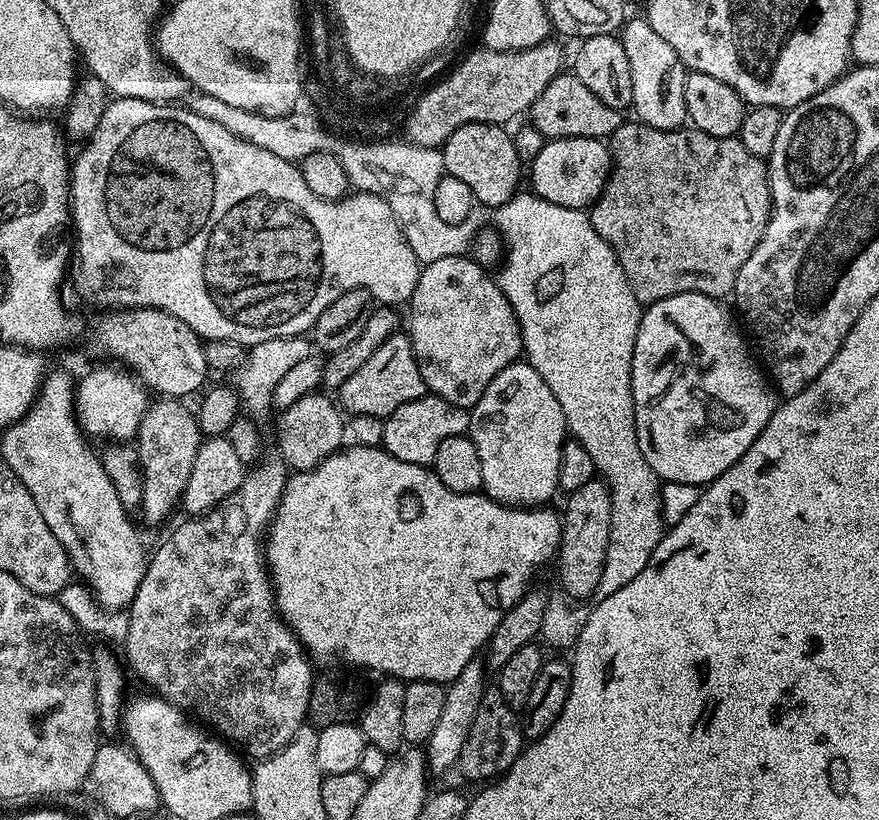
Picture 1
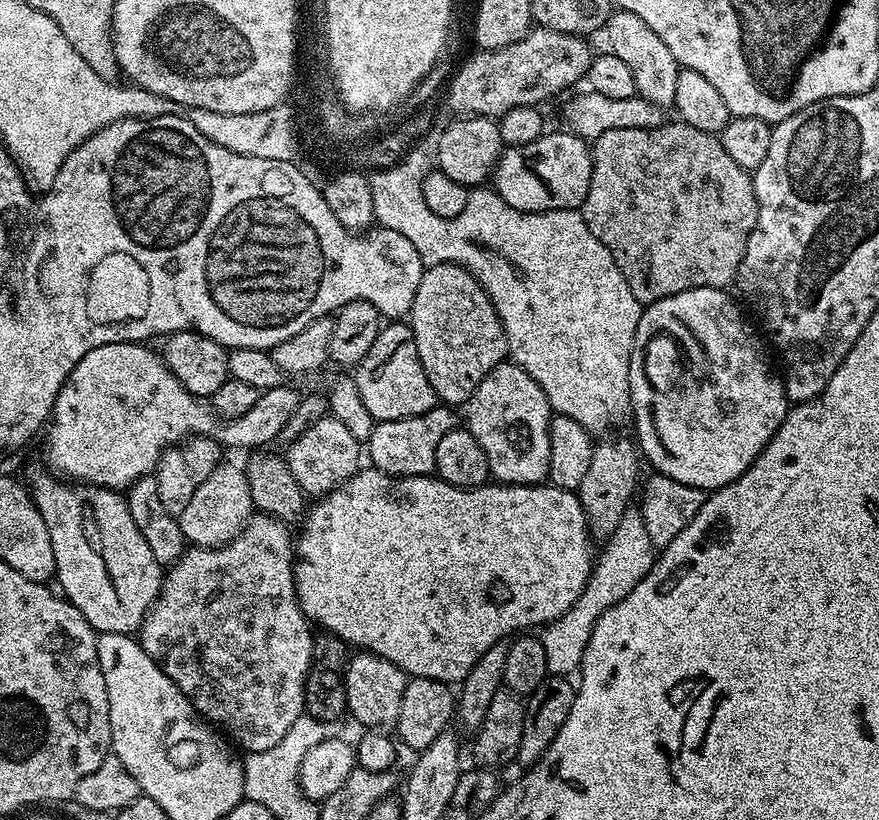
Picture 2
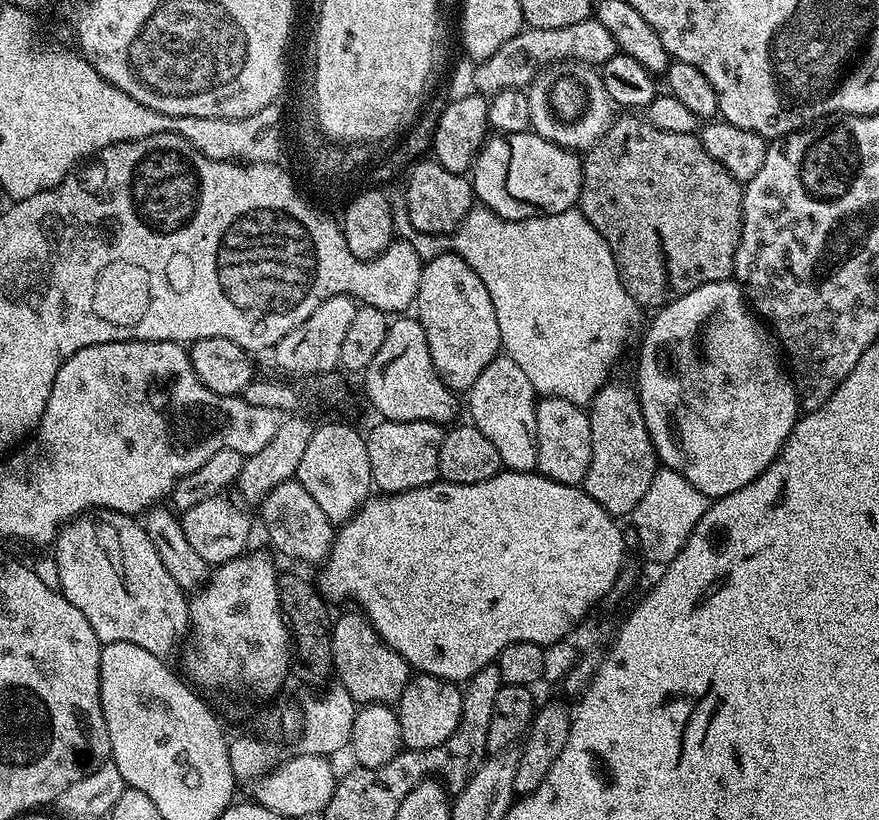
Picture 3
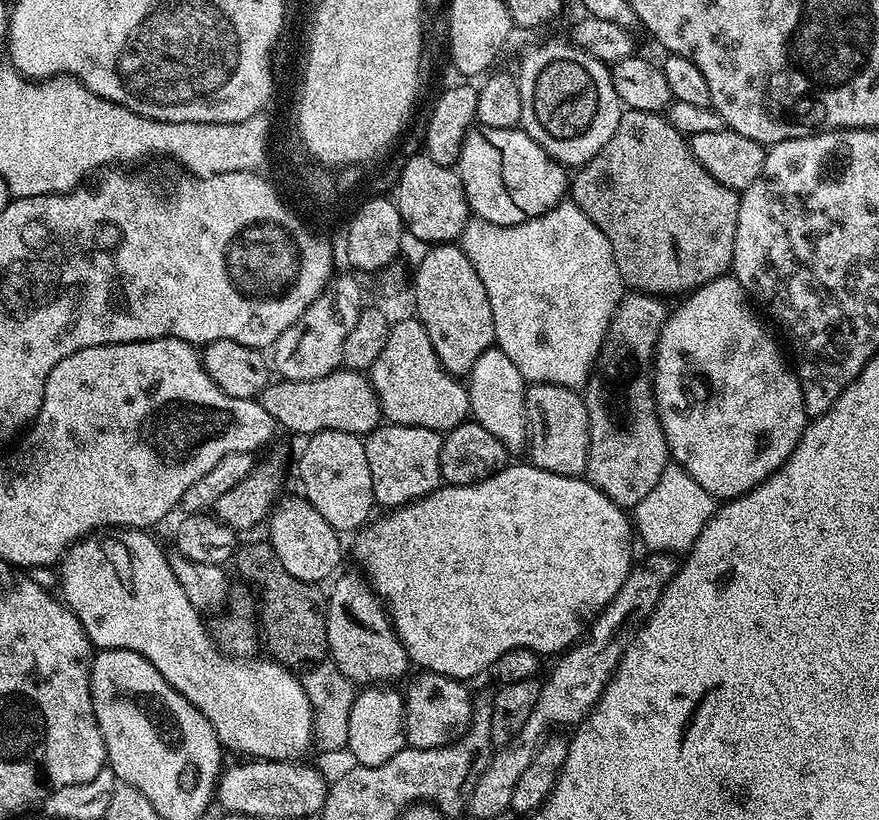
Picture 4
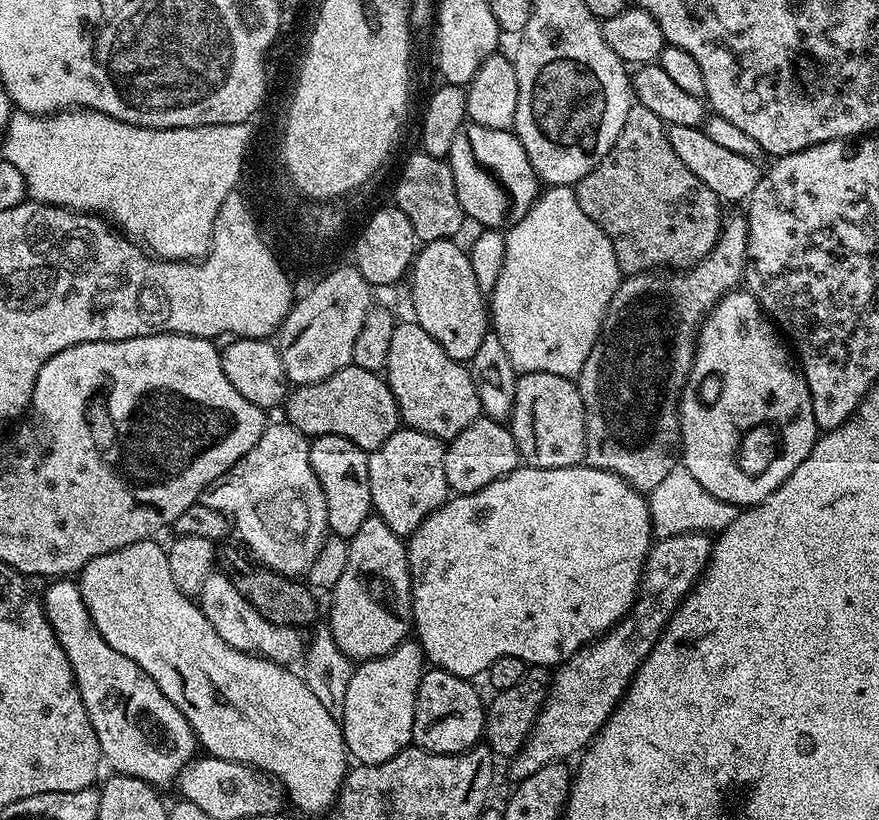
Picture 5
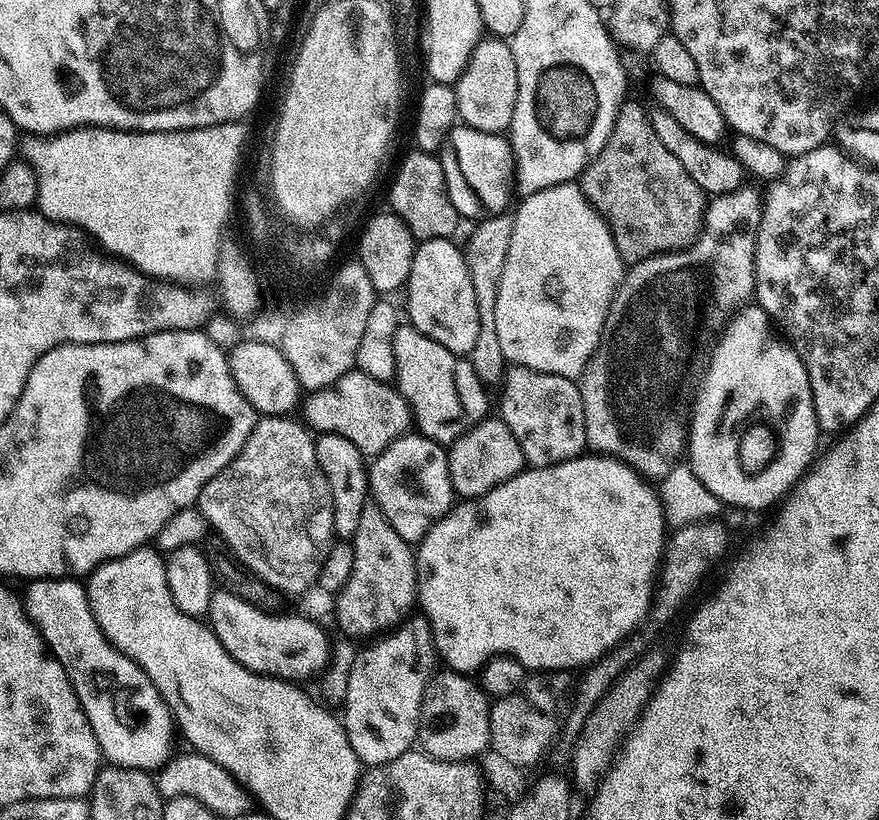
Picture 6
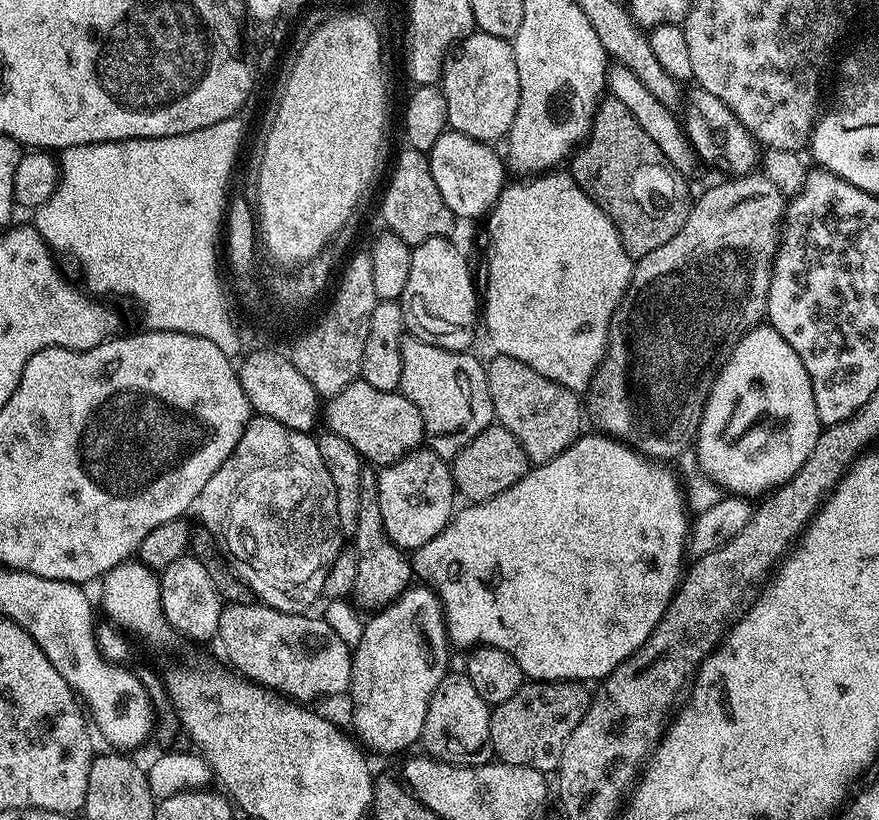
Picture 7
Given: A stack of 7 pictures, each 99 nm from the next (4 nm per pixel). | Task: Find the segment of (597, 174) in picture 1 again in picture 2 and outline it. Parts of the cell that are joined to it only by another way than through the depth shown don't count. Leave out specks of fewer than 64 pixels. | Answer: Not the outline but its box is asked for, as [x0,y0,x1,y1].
[494,130,591,212]

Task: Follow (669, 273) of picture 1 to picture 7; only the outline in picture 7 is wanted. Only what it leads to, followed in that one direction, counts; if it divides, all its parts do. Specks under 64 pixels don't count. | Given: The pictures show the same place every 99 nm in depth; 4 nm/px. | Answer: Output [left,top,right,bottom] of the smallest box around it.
[570,94,690,256]

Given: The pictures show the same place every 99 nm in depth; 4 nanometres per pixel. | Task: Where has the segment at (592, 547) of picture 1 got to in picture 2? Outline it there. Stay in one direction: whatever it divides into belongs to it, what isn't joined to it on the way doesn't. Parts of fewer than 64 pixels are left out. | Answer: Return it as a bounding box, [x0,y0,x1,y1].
[578,436,642,542]

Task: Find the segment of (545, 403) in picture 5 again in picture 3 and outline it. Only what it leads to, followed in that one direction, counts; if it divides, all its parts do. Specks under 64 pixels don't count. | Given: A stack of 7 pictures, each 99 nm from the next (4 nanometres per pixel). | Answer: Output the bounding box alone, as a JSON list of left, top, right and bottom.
[535,396,592,485]

